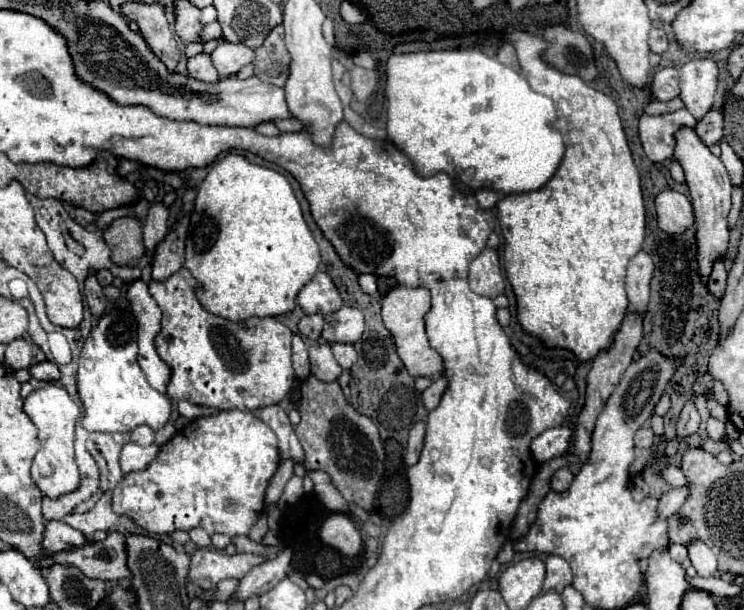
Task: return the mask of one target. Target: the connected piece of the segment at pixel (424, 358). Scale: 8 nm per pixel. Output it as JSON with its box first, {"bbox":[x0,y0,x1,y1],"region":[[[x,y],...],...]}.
{"bbox":[381,286,443,378],"region":[[[397,286],[393,288],[381,302],[381,316],[385,328],[393,334],[397,354],[403,360],[407,372],[411,376],[427,376],[433,378],[439,372],[443,372],[443,358],[437,350],[429,346],[427,334],[425,334],[425,314],[431,310],[431,294],[425,288],[407,288],[407,286]]]}

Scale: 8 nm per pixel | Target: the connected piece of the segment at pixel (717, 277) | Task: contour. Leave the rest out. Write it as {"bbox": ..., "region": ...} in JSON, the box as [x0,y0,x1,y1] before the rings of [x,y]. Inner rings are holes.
{"bbox":[707,260,727,300],"region":[[[719,260],[719,262],[715,262],[715,266],[713,266],[713,272],[711,272],[711,278],[709,278],[707,288],[709,288],[709,292],[711,292],[717,300],[721,300],[721,298],[723,298],[723,292],[725,292],[725,286],[727,286],[727,270],[725,270],[723,262]]]}

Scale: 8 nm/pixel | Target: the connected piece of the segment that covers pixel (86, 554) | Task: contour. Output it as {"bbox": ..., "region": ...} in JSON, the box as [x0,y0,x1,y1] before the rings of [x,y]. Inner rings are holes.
{"bbox":[41,532,131,582],"region":[[[109,532],[101,542],[91,542],[81,548],[71,548],[69,552],[45,554],[41,566],[47,568],[51,562],[77,566],[89,578],[101,578],[107,582],[117,582],[131,576],[127,568],[127,536],[121,532]]]}

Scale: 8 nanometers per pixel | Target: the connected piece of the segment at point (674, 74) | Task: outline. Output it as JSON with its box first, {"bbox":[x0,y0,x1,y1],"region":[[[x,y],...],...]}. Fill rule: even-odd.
{"bbox":[651,68,679,102],"region":[[[659,68],[651,76],[651,96],[655,100],[667,102],[675,96],[679,96],[679,70],[677,68]]]}

